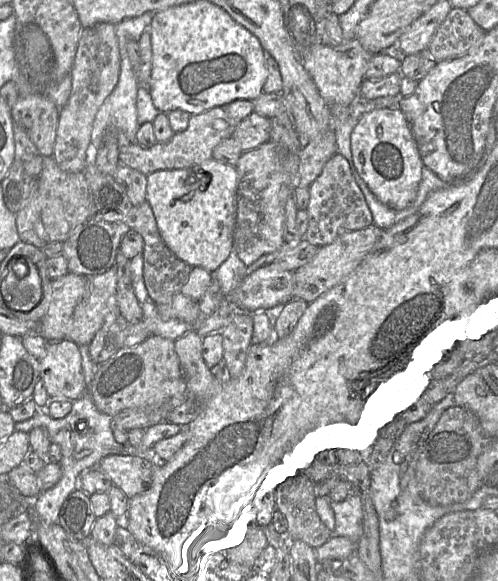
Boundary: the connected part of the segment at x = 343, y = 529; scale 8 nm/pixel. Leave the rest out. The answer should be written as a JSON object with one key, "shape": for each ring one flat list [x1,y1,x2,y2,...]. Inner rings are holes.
{"shape":[[352,490,347,497,342,501,330,500,330,506,334,512,335,526,332,534,349,538,357,543,362,534,362,502,360,497]]}

